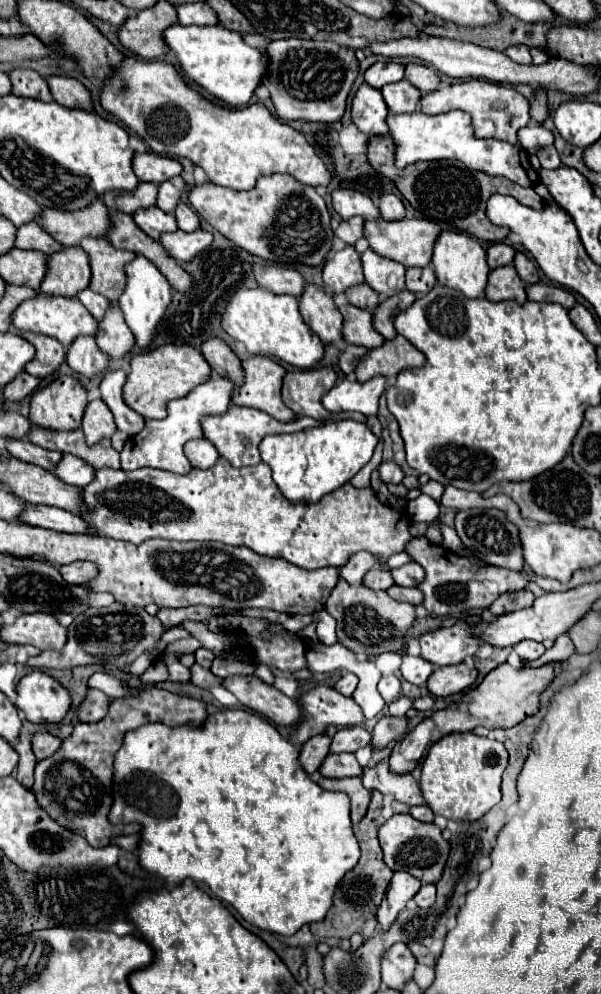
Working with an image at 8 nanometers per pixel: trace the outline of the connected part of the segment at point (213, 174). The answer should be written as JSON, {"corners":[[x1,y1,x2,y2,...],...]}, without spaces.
{"corners":[[126,56,116,64,112,78,100,88,102,108,140,134,152,152,190,158,206,170,214,184,250,190,258,176,276,172,292,174,308,186,330,184,330,172,306,138,292,126,274,118,264,104,258,102,244,108,218,106,192,90,170,62]]}

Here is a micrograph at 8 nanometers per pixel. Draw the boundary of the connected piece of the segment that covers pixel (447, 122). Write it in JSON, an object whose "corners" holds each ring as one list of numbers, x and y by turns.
{"corners":[[454,110,436,116,424,116,422,112,412,114,390,114,388,126,392,140,396,142,396,166,404,168,412,162,428,160,460,160,470,170,480,170,488,176,510,178,520,186,534,186,538,182,538,172,528,164,528,152,522,146,512,146,502,140,478,140,474,136,474,126,468,114]]}

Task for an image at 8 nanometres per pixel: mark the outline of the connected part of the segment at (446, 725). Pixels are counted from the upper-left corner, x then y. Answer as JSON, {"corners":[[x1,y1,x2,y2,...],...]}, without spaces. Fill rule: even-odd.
{"corners":[[510,664,498,666,496,670,486,674,482,684,472,688,464,696,464,700,450,704,444,710,436,710,432,716,428,716,428,720,424,718,416,728,412,728,412,732,408,732,404,740,394,746,394,752,390,756,392,772,408,774,412,768,416,768,422,762,428,748,446,734,468,732,468,730,474,730,476,726,486,726,490,730,500,728,500,726,502,728,516,726,526,716,532,716,538,710,538,696,552,682,552,678,554,678,552,664,542,666,542,668,528,668,528,666,512,668]]}

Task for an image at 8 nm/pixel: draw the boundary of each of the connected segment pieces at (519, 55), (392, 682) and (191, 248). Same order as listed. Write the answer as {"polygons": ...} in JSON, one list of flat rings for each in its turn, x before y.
{"polygons":[[[510,46,510,48,506,50,506,54,508,54,508,58,514,60,516,64,530,64,530,60,532,60,528,46]],[[394,674,382,676,380,682,378,682,378,690,380,690,382,698,386,700,386,704,390,704,390,702,396,700,398,694,400,694,400,680,398,680]],[[198,228,194,232,168,232,168,234,160,234,160,244,164,246,164,250,178,262,190,262,198,252,202,252,206,246,212,244,212,234]]]}

